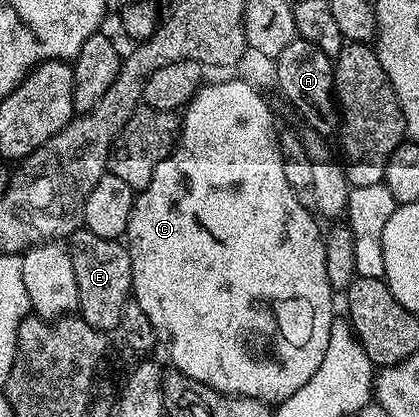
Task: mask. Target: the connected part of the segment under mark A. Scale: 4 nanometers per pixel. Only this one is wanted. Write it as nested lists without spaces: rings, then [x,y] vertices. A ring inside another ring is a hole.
[[[296,37],[281,49],[275,58],[275,83],[279,91],[295,106],[295,111],[307,122],[312,131],[319,132],[324,137],[338,132],[341,127],[341,112],[339,98],[335,95],[335,64],[332,56],[317,49],[315,43]]]

